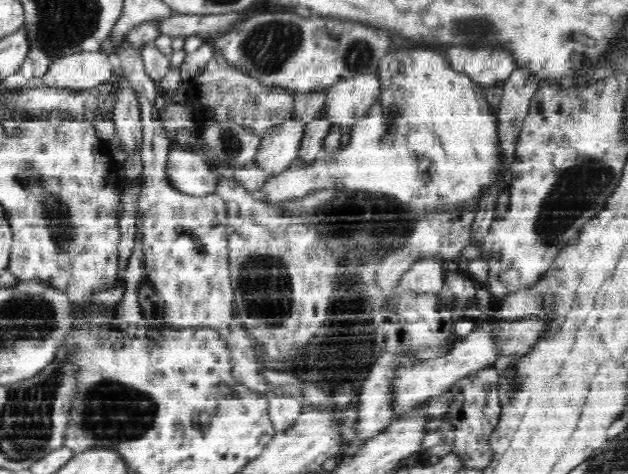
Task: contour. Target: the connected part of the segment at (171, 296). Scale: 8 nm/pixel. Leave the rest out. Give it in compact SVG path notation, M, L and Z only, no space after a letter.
M126 49L120 53L120 66L124 74L128 74L130 82L134 84L136 92L140 94L142 107L143 140L140 143L140 153L143 161L143 173L139 185L138 197L135 199L135 224L137 225L137 239L141 245L144 260L144 281L154 288L154 291L164 302L164 322L172 329L193 328L208 329L218 334L218 338L224 343L228 352L228 359L232 366L232 374L236 381L246 389L264 393L266 385L262 377L256 375L256 359L254 359L254 347L250 345L250 337L246 331L236 325L233 316L233 291L227 268L227 235L226 222L227 211L225 201L215 191L201 193L195 196L190 193L182 193L174 189L167 180L165 161L167 149L171 144L168 130L164 126L162 113L156 109L156 95L158 95L157 82L150 79L143 69L143 61L137 59L137 49Z

